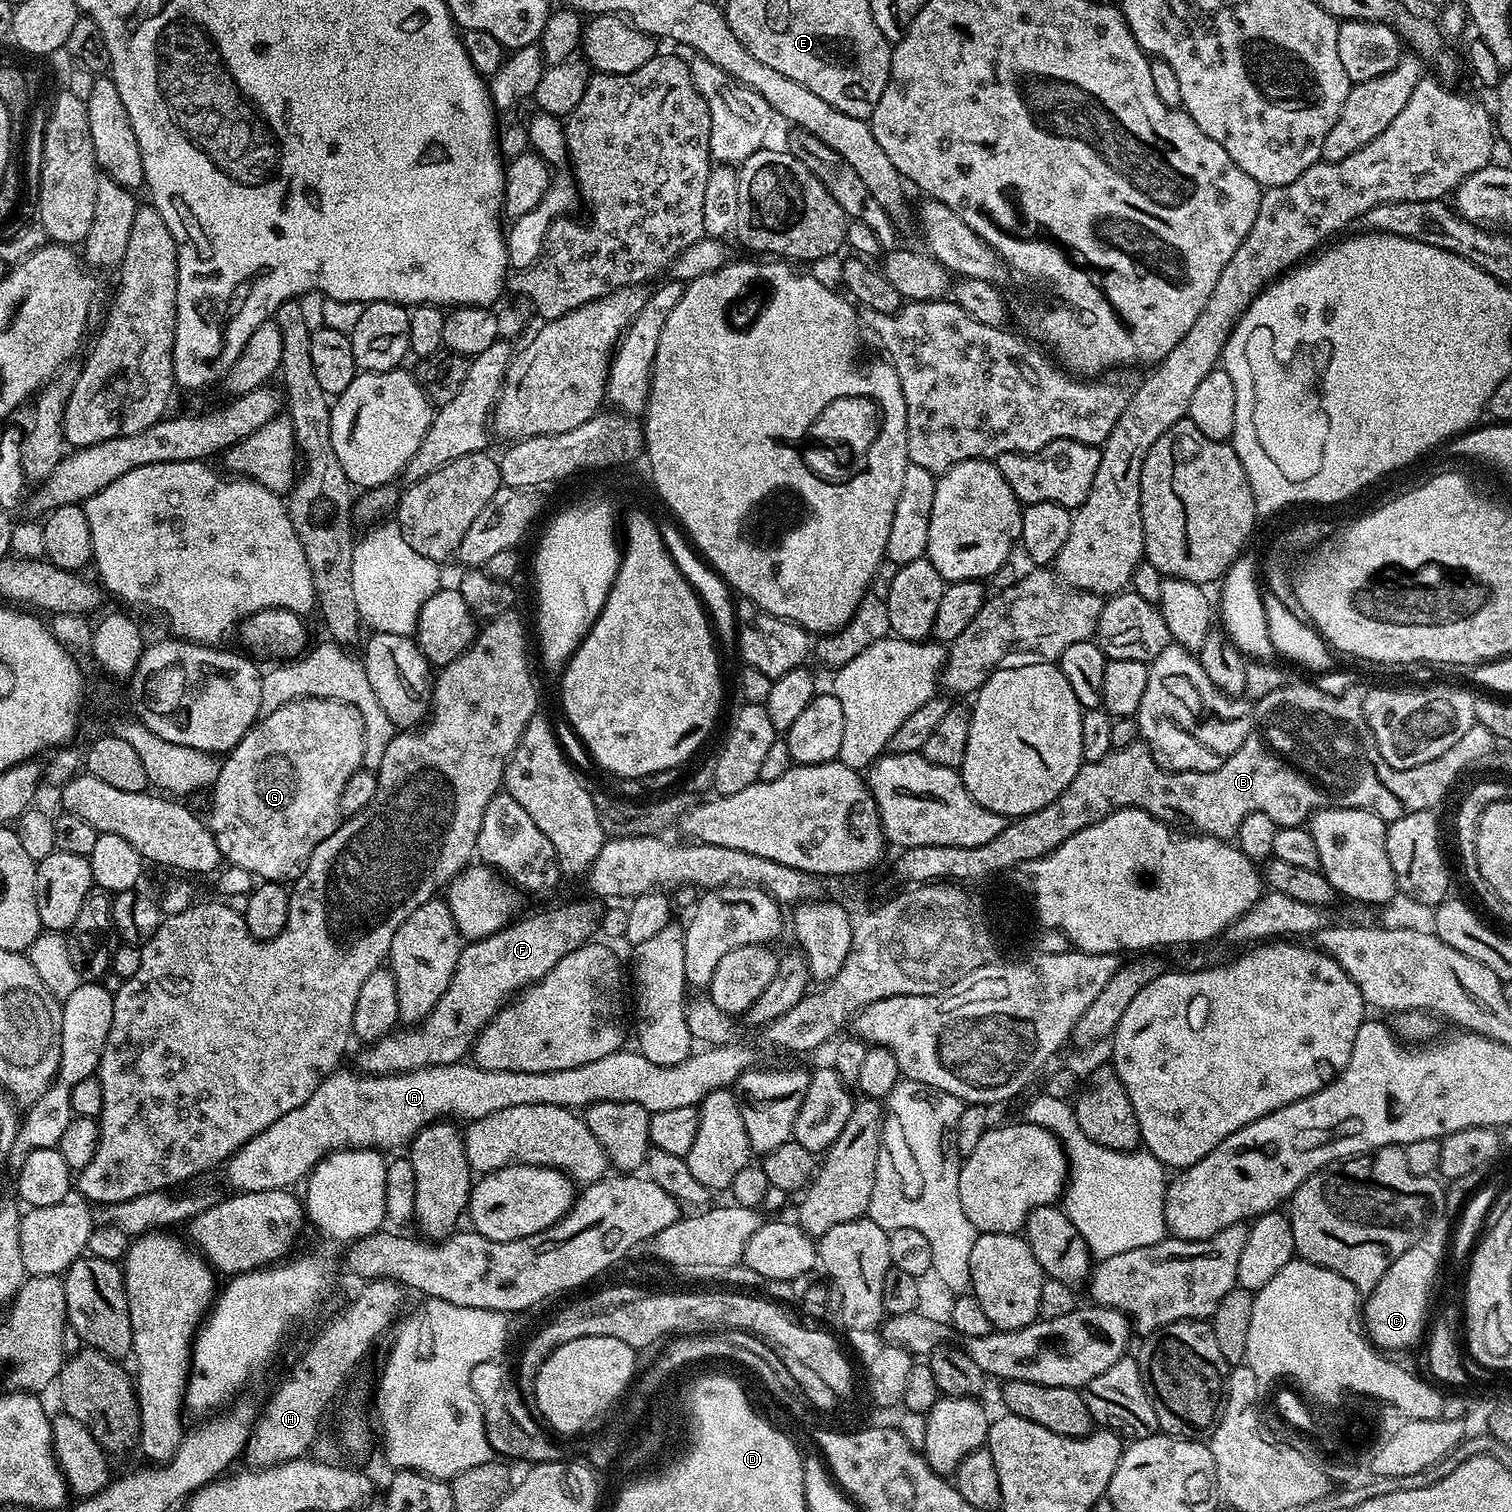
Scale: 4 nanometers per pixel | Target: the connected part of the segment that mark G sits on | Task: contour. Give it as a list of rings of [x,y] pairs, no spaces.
[[[306,698],[305,700],[295,700],[289,704],[278,706],[274,714],[260,716],[252,724],[248,732],[237,744],[227,753],[226,759],[221,763],[220,773],[215,784],[210,789],[212,795],[212,813],[206,816],[206,823],[212,829],[214,842],[218,842],[218,850],[221,857],[234,867],[241,867],[243,870],[252,872],[256,878],[264,882],[295,882],[304,873],[314,850],[323,840],[330,838],[334,830],[342,823],[342,813],[340,810],[340,799],[342,790],[346,790],[346,782],[350,782],[350,774],[361,771],[364,763],[364,727],[362,726],[362,714],[354,710],[341,700],[323,700],[322,698]]]

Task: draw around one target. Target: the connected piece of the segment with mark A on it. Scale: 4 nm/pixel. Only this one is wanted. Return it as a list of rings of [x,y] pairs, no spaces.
[[[733,1042],[721,1046],[708,1046],[703,1050],[704,1052],[697,1051],[678,1065],[655,1065],[654,1062],[644,1056],[641,1056],[639,1051],[621,1050],[614,1054],[606,1054],[606,1058],[598,1058],[598,1062],[586,1062],[586,1066],[574,1066],[573,1068],[567,1068],[566,1070],[554,1070],[553,1072],[514,1072],[514,1071],[486,1071],[484,1068],[477,1068],[476,1065],[461,1062],[459,1064],[443,1064],[440,1067],[422,1067],[416,1071],[397,1072],[394,1075],[386,1076],[369,1076],[360,1072],[344,1072],[345,1070],[337,1070],[324,1079],[314,1090],[314,1094],[307,1099],[302,1107],[295,1110],[290,1110],[289,1114],[284,1114],[282,1118],[277,1122],[272,1123],[262,1131],[262,1133],[255,1135],[254,1138],[248,1139],[242,1147],[235,1152],[234,1155],[225,1163],[224,1171],[226,1170],[226,1178],[229,1184],[235,1191],[241,1192],[261,1192],[262,1190],[272,1189],[289,1189],[293,1187],[292,1184],[298,1180],[303,1181],[315,1167],[316,1163],[323,1160],[331,1152],[344,1151],[345,1148],[371,1148],[378,1150],[385,1150],[384,1148],[396,1148],[402,1144],[407,1145],[413,1137],[417,1135],[427,1124],[437,1123],[443,1118],[456,1116],[458,1118],[466,1118],[465,1121],[471,1122],[474,1120],[481,1120],[484,1117],[488,1117],[492,1113],[496,1113],[498,1110],[508,1109],[510,1106],[516,1105],[534,1105],[534,1104],[549,1104],[550,1106],[562,1106],[563,1108],[570,1108],[573,1110],[583,1110],[588,1107],[589,1104],[597,1104],[599,1100],[605,1100],[606,1102],[634,1102],[638,1106],[642,1106],[648,1113],[661,1112],[662,1110],[678,1110],[681,1106],[690,1106],[696,1108],[700,1101],[706,1099],[710,1093],[719,1092],[721,1090],[728,1090],[735,1085],[736,1081],[740,1079],[740,1076],[747,1072],[749,1068],[753,1067],[754,1060],[752,1060],[752,1052],[748,1048],[743,1048],[740,1042]]]

